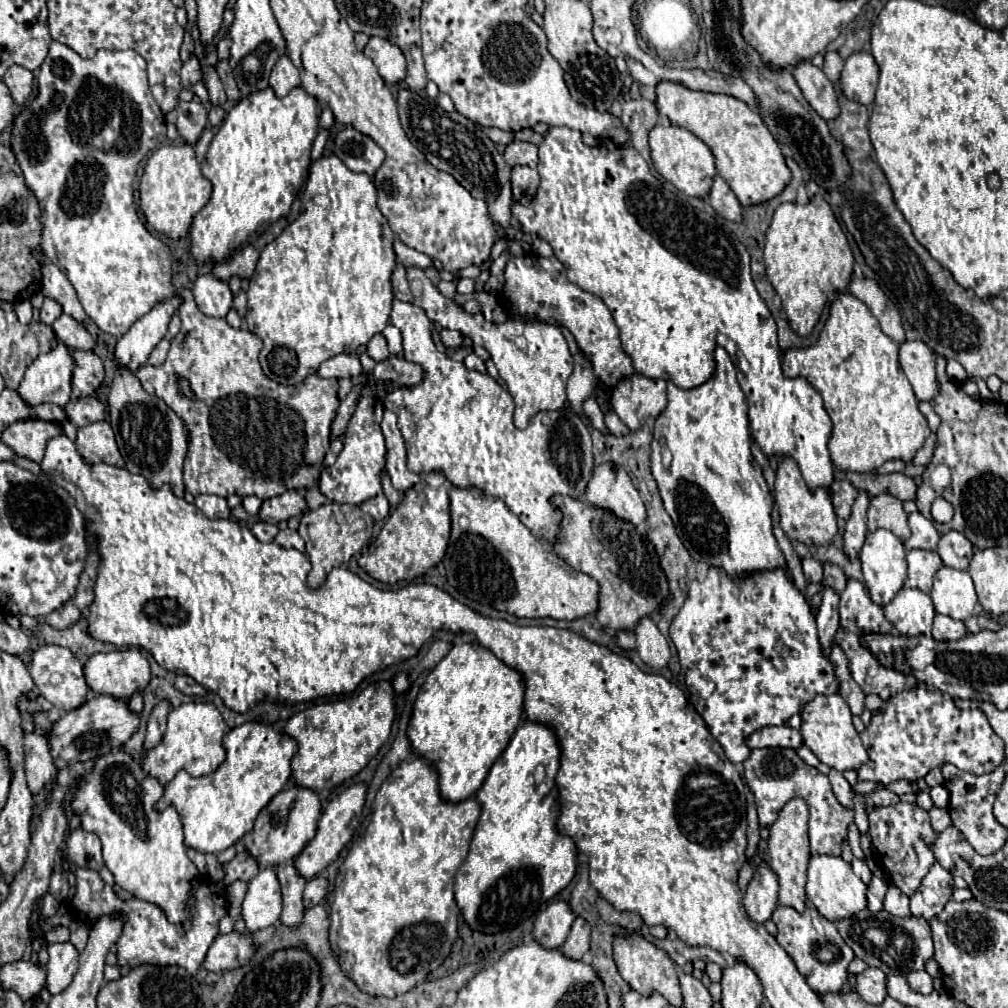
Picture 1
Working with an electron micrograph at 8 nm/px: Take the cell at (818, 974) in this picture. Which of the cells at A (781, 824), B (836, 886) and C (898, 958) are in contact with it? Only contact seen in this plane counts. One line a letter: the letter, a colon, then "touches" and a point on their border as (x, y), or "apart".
A: touches (794, 908)
B: touches (820, 912)
C: touches (844, 940)

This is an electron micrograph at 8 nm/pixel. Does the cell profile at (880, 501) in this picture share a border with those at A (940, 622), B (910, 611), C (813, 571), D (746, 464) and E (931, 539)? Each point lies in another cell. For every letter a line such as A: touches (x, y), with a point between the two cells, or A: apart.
A: apart
B: apart
C: apart
D: apart
E: touches (909, 527)

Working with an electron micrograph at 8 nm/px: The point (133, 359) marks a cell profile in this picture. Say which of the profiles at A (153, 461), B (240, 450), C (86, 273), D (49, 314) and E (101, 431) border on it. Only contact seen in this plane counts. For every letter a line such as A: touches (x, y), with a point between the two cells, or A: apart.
A: touches (127, 369)
B: touches (179, 302)
C: touches (145, 314)
D: apart
E: apart

